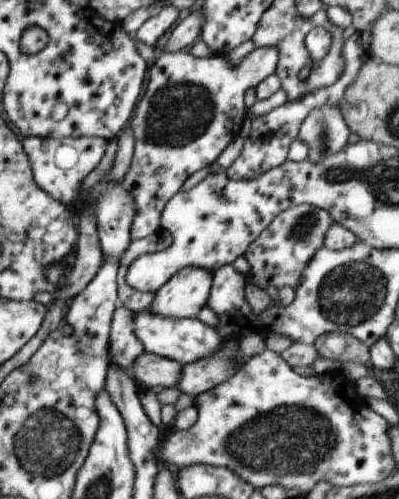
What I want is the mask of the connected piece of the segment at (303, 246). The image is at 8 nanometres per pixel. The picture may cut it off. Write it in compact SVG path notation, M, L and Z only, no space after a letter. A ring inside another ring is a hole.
M307 203L289 205L287 210L274 217L271 224L258 234L243 254L249 264L249 272L245 275L246 282L251 282L264 291L271 286L277 290L282 286L292 289L298 286L307 262L312 260L315 250L323 245L326 231L334 223L326 210L309 206Z

